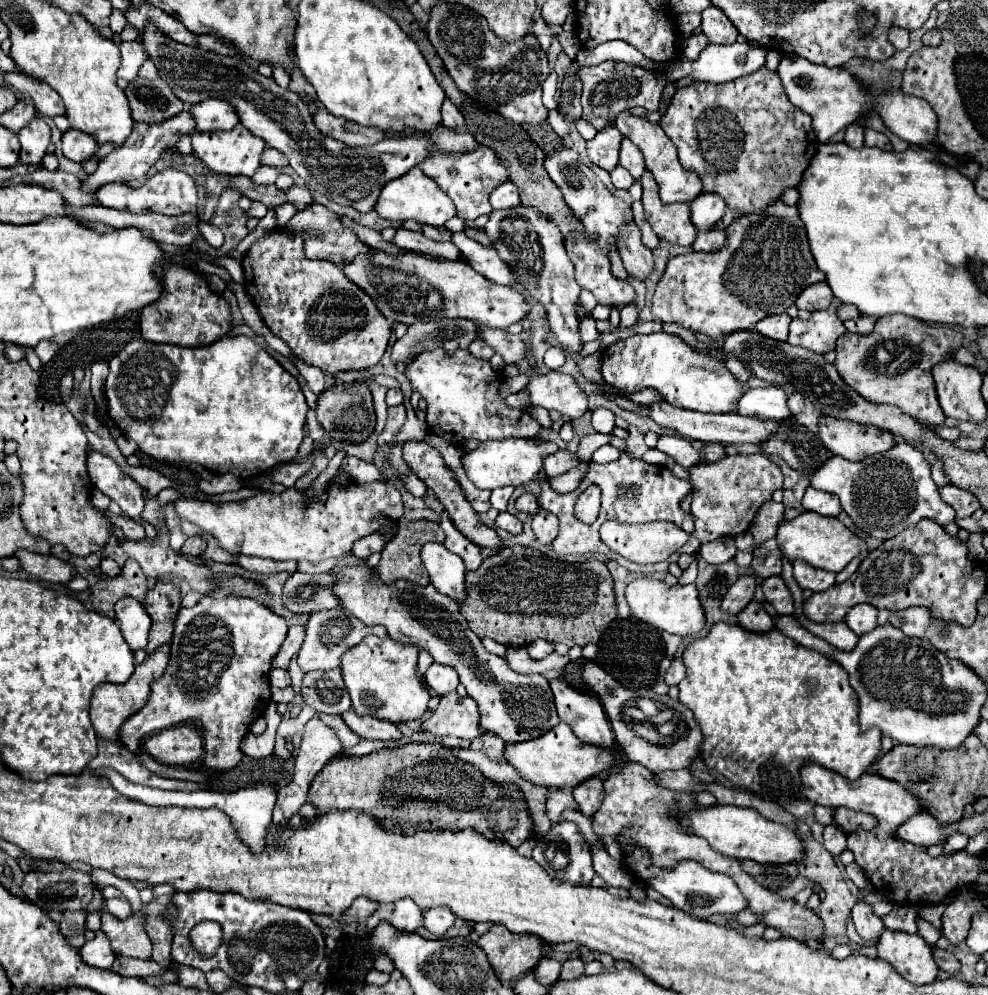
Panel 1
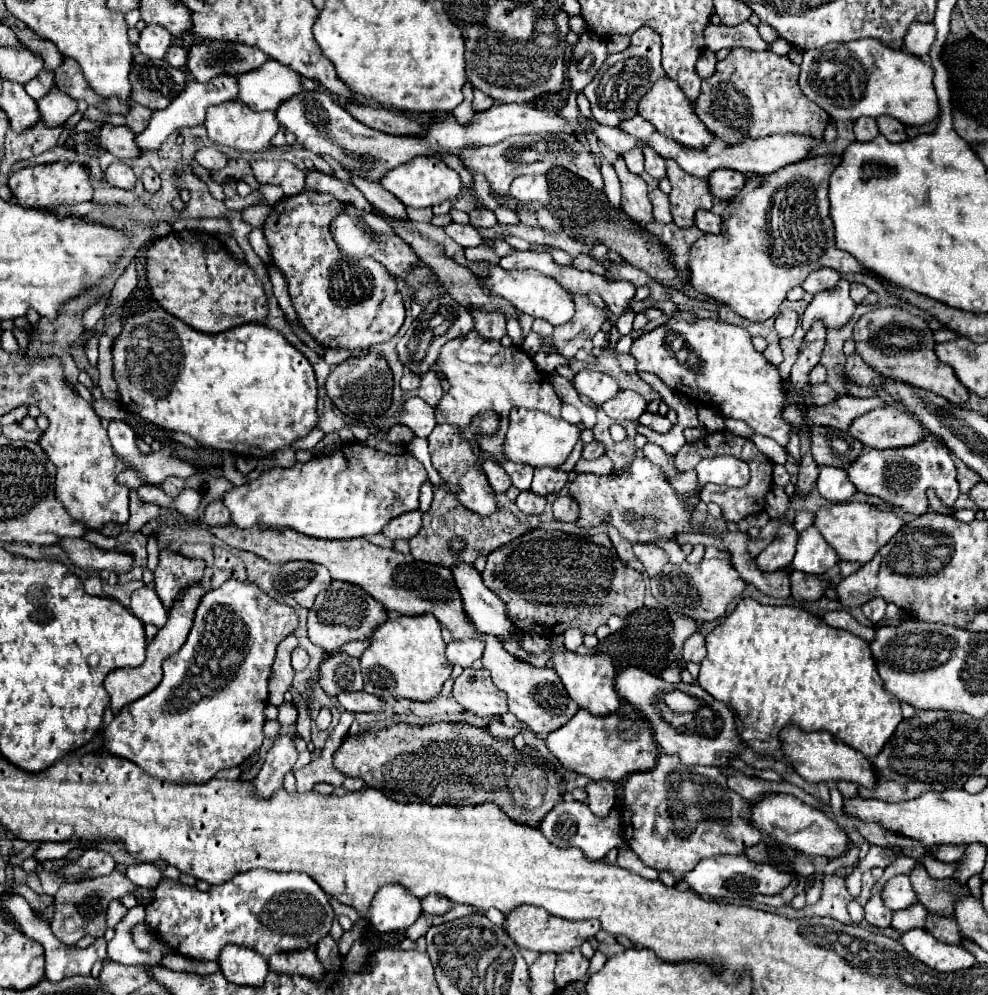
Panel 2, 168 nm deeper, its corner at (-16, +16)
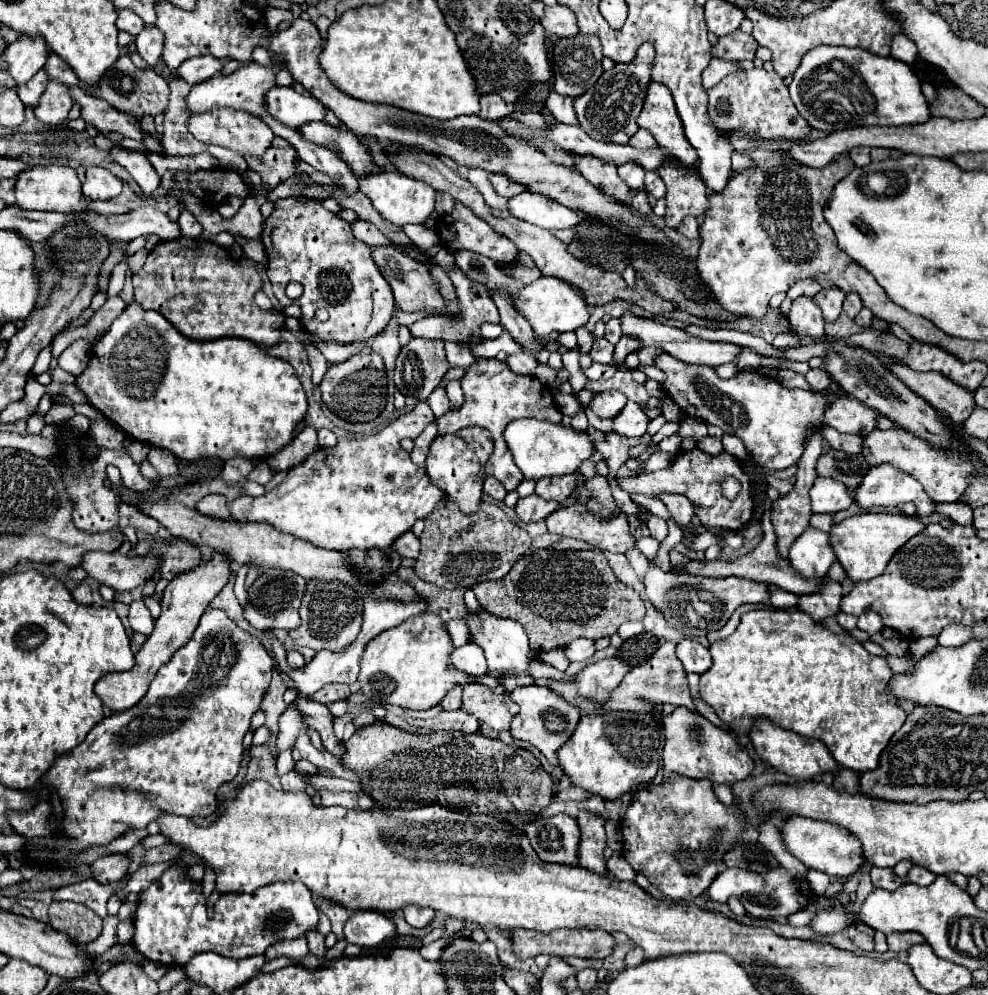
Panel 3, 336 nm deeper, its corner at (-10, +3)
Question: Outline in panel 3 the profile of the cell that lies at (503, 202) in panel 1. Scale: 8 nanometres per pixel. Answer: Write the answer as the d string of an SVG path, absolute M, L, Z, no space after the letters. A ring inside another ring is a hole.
M518 193L510 199L510 213L522 221L538 225L542 229L572 229L582 223L580 215L572 209L550 201L548 197L538 197L534 193Z

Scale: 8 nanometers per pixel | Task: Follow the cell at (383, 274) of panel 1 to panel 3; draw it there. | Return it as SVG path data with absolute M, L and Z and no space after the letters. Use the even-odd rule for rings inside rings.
M540 277L534 283L526 285L522 293L518 293L516 299L518 311L528 319L532 325L534 333L540 337L550 337L550 335L560 335L564 331L576 331L578 327L586 325L590 319L586 303L578 297L578 293L564 281L556 277Z

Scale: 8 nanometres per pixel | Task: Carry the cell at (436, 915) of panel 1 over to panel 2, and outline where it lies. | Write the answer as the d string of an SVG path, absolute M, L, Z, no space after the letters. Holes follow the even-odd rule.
M426 896L422 904L424 904L424 912L428 914L446 914L452 908L452 902L446 896Z

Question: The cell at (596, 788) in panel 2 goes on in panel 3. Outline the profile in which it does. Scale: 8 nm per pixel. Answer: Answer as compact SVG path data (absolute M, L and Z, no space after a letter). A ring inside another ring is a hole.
M580 811L578 813L578 827L580 827L580 843L578 843L578 865L598 873L606 875L606 861L604 861L604 847L606 847L606 833L604 833L604 819Z

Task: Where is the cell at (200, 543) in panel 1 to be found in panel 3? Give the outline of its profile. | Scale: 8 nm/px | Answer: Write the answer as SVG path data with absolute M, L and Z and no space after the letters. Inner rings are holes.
M206 495L202 501L196 503L196 509L200 513L206 513L210 517L218 517L218 519L230 519L230 509L228 509L228 501L224 495Z

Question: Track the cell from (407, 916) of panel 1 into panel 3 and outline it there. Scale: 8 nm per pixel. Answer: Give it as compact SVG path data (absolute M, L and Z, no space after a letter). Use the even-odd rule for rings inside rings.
M356 911L344 925L346 941L360 947L374 947L394 933L394 923L378 911Z

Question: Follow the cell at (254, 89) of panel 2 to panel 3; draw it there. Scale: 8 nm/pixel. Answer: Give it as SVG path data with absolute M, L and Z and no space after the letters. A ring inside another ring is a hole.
M274 87L270 89L268 111L274 119L300 127L310 121L324 121L326 107L312 95L300 95L292 87Z

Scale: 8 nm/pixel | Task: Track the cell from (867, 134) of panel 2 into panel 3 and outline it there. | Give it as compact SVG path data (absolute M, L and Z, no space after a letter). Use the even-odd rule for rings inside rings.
M854 147L848 155L856 167L866 167L870 163L870 149L868 147Z

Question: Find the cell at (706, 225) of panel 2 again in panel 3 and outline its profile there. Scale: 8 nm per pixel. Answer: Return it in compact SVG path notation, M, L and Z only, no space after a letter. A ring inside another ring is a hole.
M684 217L682 223L678 225L678 231L684 237L690 237L690 239L698 239L700 237L700 233L698 233L698 221L694 217Z

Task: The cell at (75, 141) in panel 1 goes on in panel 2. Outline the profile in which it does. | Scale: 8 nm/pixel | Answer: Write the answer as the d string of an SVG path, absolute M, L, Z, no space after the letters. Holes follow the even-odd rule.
M104 124L96 136L96 142L114 154L118 160L134 158L138 156L138 148L134 144L134 134L130 132L128 126L114 126L114 124Z

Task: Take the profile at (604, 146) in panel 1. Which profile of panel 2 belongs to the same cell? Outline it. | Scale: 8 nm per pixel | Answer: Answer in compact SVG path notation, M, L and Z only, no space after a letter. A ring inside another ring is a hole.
M638 114L634 118L630 118L630 120L624 120L618 128L622 132L634 136L636 140L646 140L654 132L654 126L650 122L646 122L646 120L642 120L642 116L638 116Z

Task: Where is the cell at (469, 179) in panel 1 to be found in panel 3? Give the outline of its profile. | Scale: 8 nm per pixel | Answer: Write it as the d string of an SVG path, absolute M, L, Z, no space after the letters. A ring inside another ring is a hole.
M490 173L490 175L488 175L488 179L490 179L490 183L492 183L492 186L498 195L506 198L511 198L515 195L510 192L512 189L518 189L518 187L522 189L522 185L514 185L508 177L502 177L500 173Z

